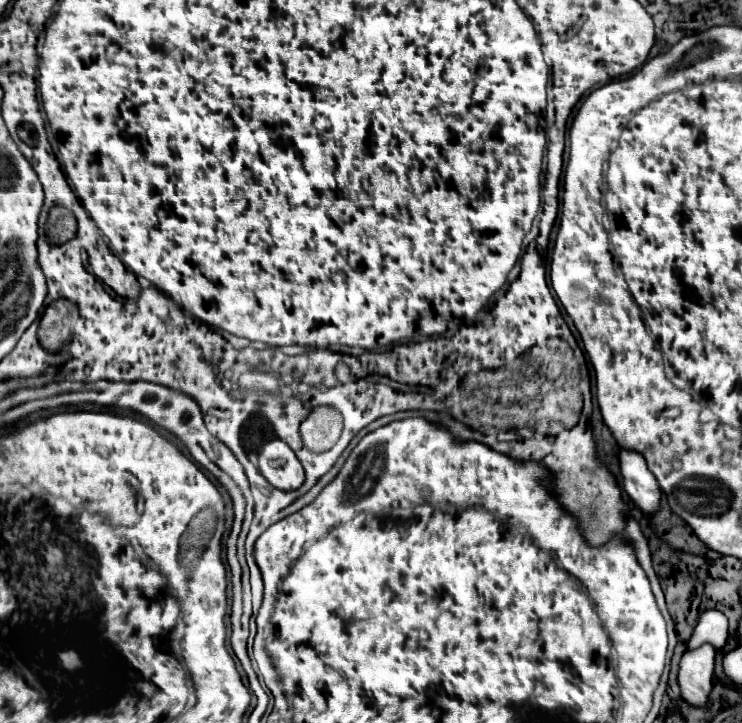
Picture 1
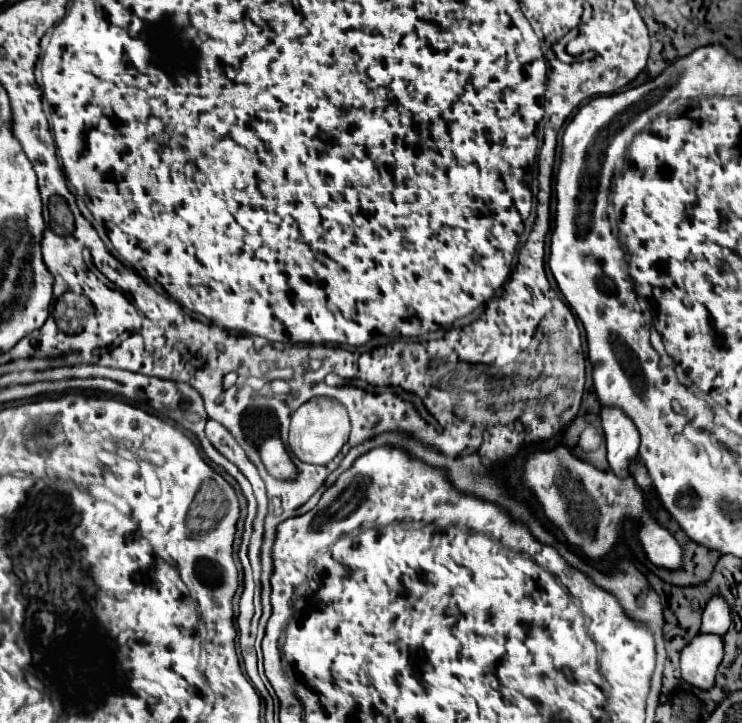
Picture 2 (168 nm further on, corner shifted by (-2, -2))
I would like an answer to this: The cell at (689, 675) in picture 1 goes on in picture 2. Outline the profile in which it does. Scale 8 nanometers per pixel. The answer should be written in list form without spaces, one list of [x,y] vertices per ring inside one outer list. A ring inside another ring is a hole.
[[[698,634],[682,650],[682,656],[680,656],[682,678],[688,684],[698,686],[702,690],[712,688],[716,670],[724,656],[722,648],[724,648],[722,638],[718,638],[714,634]]]

